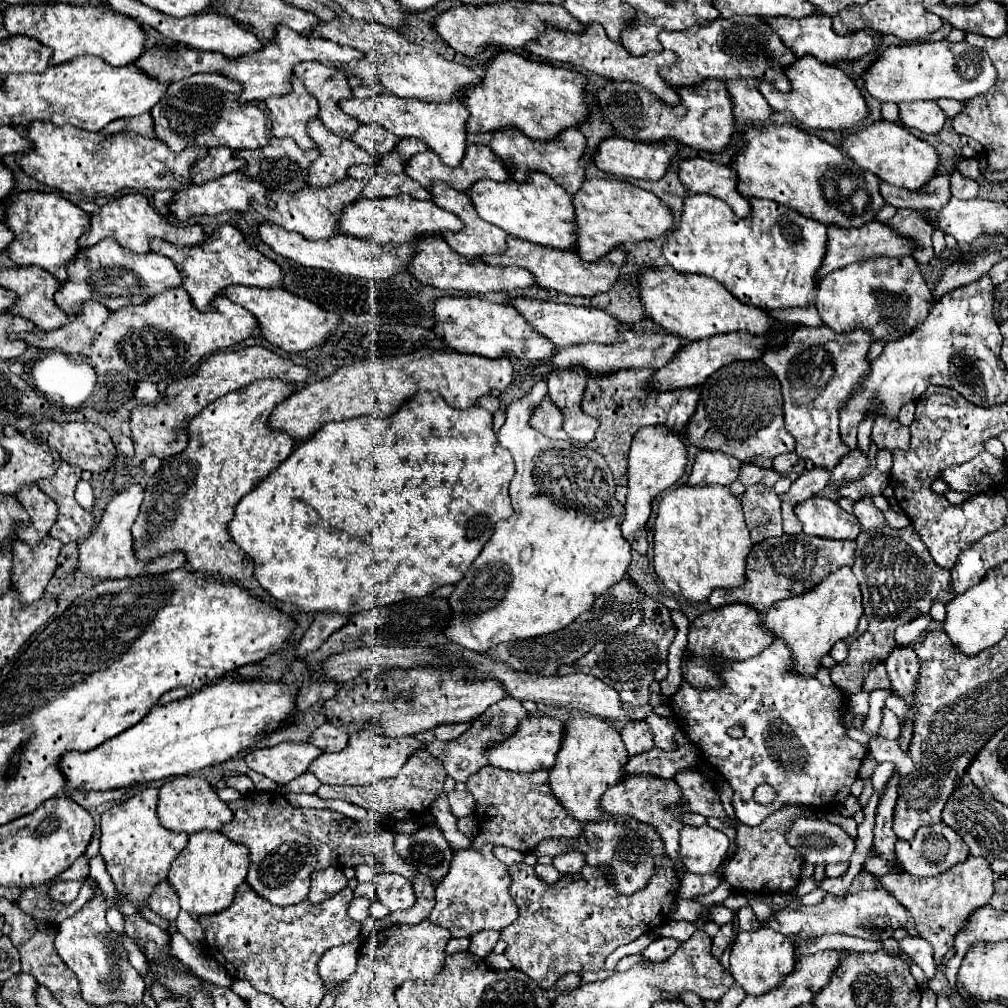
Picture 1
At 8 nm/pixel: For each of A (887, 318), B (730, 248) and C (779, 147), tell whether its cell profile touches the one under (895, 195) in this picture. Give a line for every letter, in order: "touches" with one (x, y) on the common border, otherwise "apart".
A: apart
B: apart
C: touches (881, 194)

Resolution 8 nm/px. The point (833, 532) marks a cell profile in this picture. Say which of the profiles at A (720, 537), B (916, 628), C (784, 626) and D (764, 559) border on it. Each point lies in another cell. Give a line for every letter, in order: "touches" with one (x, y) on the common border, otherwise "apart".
A: apart
B: apart
C: apart
D: touches (827, 538)

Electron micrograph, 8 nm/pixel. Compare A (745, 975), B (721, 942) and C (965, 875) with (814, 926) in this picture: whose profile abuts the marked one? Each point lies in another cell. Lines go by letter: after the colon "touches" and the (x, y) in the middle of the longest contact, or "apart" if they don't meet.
A: touches (774, 930)
B: apart
C: touches (898, 900)

